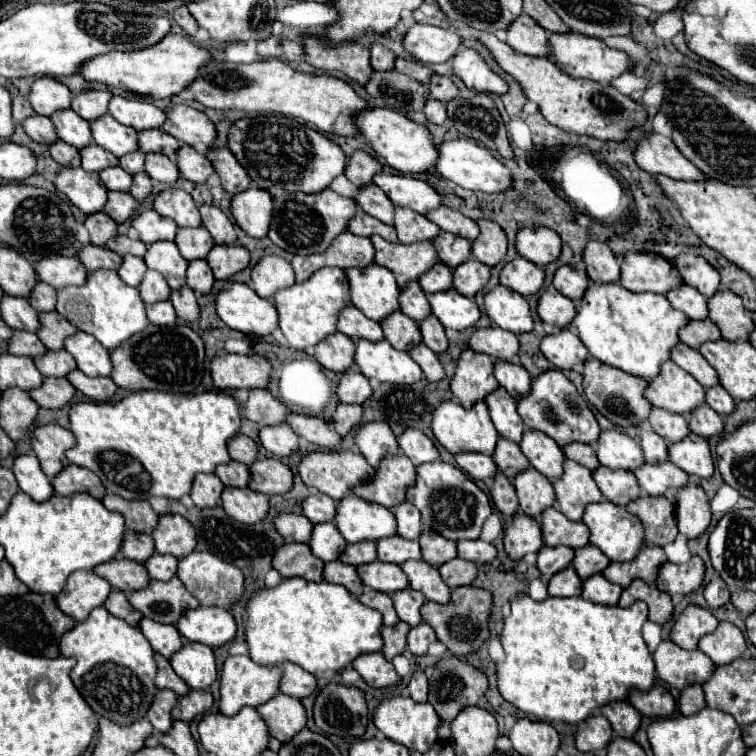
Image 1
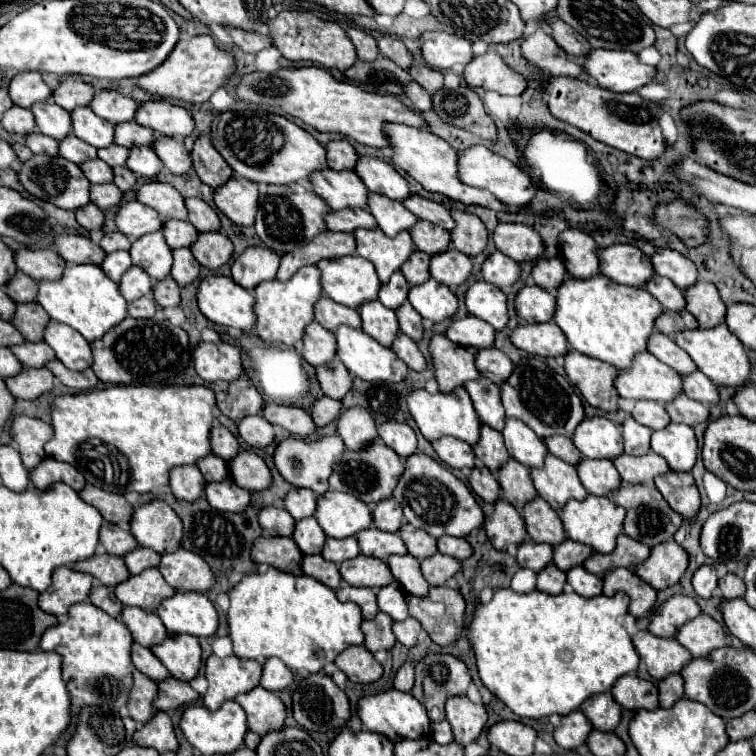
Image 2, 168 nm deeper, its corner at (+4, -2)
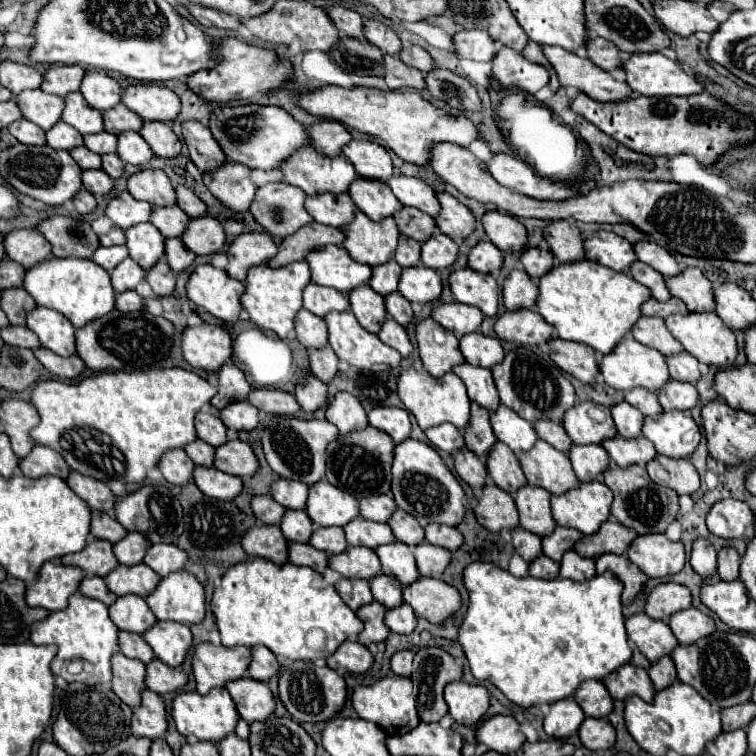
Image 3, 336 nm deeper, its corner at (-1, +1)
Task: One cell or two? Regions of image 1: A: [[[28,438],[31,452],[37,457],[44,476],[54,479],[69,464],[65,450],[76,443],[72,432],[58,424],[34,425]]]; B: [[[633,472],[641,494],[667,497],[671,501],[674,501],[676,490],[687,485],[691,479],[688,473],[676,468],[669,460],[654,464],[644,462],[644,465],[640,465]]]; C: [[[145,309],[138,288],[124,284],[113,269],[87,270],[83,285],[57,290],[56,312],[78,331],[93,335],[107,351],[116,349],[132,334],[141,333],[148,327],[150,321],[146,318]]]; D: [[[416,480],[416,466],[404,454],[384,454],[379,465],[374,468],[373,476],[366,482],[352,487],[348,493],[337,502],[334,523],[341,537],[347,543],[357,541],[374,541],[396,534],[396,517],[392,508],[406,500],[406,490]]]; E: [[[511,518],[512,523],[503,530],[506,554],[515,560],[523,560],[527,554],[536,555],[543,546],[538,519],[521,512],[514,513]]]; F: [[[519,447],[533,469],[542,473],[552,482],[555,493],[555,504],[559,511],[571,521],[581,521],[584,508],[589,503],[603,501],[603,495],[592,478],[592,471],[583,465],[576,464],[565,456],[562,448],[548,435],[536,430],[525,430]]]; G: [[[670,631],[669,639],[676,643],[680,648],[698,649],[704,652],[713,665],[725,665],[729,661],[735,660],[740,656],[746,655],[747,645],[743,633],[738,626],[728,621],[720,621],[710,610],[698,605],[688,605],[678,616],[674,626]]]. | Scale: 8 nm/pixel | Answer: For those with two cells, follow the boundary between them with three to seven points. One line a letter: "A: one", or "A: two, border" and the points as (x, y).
A: one
B: one
C: one
D: two, border (352, 492), (366, 500), (373, 500), (382, 504), (390, 510)
E: one
F: two, border (567, 458), (562, 463), (560, 476), (552, 482)
G: two, border (719, 622), (714, 629), (704, 634), (697, 641), (697, 648)

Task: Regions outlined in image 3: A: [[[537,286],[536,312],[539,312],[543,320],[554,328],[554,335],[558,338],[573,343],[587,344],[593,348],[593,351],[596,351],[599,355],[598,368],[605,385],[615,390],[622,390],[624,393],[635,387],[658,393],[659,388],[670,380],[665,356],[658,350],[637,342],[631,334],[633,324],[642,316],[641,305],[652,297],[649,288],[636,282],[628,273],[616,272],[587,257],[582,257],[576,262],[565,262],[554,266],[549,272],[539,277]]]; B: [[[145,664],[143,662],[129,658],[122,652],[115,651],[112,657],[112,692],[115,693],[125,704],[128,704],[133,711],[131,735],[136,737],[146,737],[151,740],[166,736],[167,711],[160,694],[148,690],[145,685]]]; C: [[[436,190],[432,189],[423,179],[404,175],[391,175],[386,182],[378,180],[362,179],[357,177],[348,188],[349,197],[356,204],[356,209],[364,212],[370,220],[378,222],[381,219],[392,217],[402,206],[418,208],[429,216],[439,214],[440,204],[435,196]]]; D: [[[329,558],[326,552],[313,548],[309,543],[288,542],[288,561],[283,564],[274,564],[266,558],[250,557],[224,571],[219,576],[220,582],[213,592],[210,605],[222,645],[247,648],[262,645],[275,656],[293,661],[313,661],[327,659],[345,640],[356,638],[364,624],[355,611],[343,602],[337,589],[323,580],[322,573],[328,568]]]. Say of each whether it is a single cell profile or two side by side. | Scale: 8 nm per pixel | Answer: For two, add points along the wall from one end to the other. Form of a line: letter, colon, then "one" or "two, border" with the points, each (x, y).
A: two, border (630, 334), (607, 354), (599, 356)
B: two, border (145, 687), (140, 692), (140, 703), (133, 711)
C: two, border (385, 182), (393, 194), (402, 205)
D: two, border (288, 561), (297, 565), (312, 567), (321, 573)

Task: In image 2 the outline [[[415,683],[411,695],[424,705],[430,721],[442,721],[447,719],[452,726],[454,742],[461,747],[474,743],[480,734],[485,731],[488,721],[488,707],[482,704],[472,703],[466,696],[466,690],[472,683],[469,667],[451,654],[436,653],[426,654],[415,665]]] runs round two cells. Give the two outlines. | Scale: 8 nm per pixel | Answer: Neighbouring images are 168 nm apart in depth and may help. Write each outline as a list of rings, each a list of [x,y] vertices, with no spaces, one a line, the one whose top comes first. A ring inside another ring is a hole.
[[[436,653],[426,654],[415,665],[415,683],[411,695],[424,705],[430,721],[442,721],[445,718],[445,703],[450,697],[466,696],[466,690],[472,683],[469,667],[451,654]]]
[[[465,695],[450,697],[445,703],[445,719],[452,726],[454,742],[461,747],[474,743],[485,731],[488,707],[472,703]]]

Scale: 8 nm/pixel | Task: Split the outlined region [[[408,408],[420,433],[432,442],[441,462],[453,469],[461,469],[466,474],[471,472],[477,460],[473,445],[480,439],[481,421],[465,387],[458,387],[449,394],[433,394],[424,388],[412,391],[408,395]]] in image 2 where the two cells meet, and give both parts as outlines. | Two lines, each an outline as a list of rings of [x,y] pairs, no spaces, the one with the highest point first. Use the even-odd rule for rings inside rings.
[[[464,386],[458,387],[449,394],[442,392],[433,394],[424,388],[412,391],[408,395],[408,408],[420,433],[428,441],[433,442],[448,436],[473,446],[480,439],[481,421]]]
[[[445,436],[443,439],[433,440],[432,445],[445,466],[461,469],[466,474],[475,466],[477,458],[473,454],[473,446],[465,441]]]

